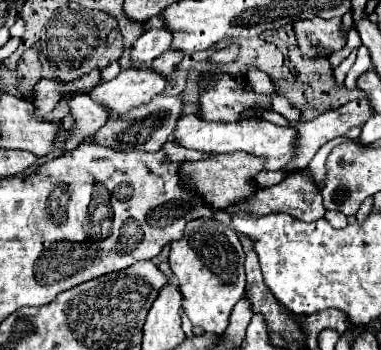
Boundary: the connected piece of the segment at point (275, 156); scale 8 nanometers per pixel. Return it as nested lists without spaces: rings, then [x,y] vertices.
[[[181,115],[177,121],[175,141],[183,147],[205,151],[205,153],[235,153],[235,151],[245,151],[251,155],[263,155],[267,157],[265,169],[267,171],[283,171],[291,159],[295,157],[295,141],[297,141],[297,129],[293,125],[275,125],[269,121],[255,121],[255,119],[243,119],[237,123],[211,123],[203,121],[197,115]]]

